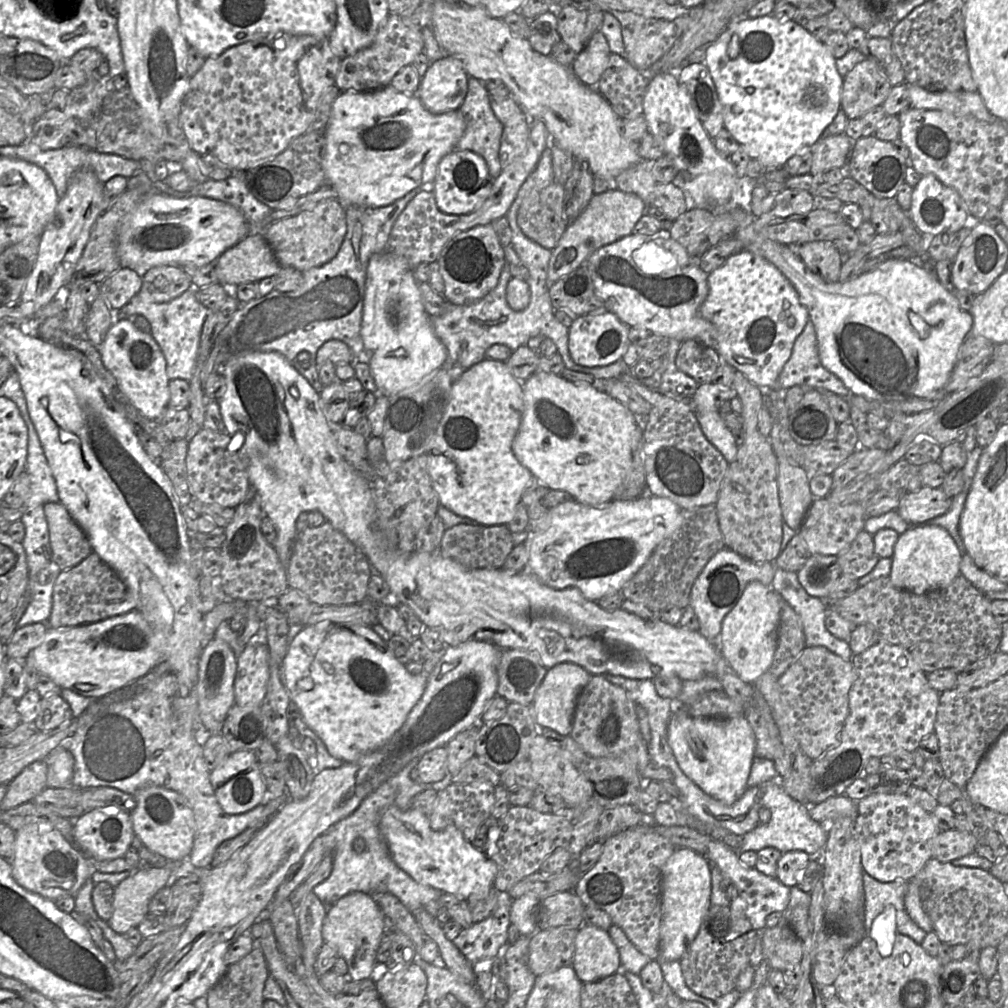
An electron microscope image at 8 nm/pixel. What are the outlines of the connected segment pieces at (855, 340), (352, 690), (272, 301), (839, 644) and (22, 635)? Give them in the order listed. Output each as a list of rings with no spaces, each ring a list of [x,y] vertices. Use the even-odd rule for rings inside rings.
[[[737,195],[732,197],[724,209],[712,209],[712,211],[732,212],[736,220],[736,230],[733,235],[744,244],[744,249],[750,250],[766,259],[789,280],[797,291],[801,304],[806,307],[808,317],[813,323],[817,338],[818,355],[822,366],[839,378],[846,388],[849,389],[850,393],[877,401],[902,401],[910,397],[924,397],[935,390],[944,388],[955,366],[959,349],[973,327],[973,316],[970,312],[960,307],[953,291],[945,289],[938,280],[932,279],[920,266],[907,259],[889,259],[872,272],[863,273],[849,282],[826,283],[818,275],[806,268],[796,253],[796,249],[761,236],[753,226],[753,221],[757,217],[754,217],[749,209],[737,205],[736,202]]]
[[[325,620],[315,625],[304,626],[288,644],[287,652],[284,658],[285,686],[290,702],[297,707],[306,725],[322,740],[330,755],[334,758],[342,760],[344,763],[350,763],[357,760],[361,756],[382,747],[403,725],[408,713],[421,698],[428,676],[442,657],[444,651],[445,649],[442,649],[439,652],[431,653],[422,664],[421,672],[417,675],[411,675],[406,671],[405,666],[399,663],[390,653],[387,642],[385,642],[376,632],[374,632],[371,627],[350,623],[333,623]]]
[[[421,187],[413,189],[394,203],[383,207],[346,207],[347,232],[337,255],[322,266],[303,271],[303,283],[298,289],[279,291],[274,288],[265,296],[241,304],[226,327],[219,333],[227,341],[228,357],[251,352],[278,352],[292,363],[296,361],[300,352],[307,351],[311,354],[313,366],[318,369],[315,361],[317,351],[325,342],[338,339],[350,347],[355,356],[355,361],[369,363],[370,352],[364,348],[361,337],[367,266],[372,255],[388,249],[389,237],[394,223],[408,203],[421,190]]]
[[[776,568],[770,588],[777,592],[800,617],[806,647],[823,646],[844,660],[854,655],[848,641],[832,635],[825,627],[828,613],[826,599],[810,596],[798,581],[797,572]]]
[[[32,623],[17,628],[6,644],[7,658],[26,660],[28,654],[43,641],[47,623]]]

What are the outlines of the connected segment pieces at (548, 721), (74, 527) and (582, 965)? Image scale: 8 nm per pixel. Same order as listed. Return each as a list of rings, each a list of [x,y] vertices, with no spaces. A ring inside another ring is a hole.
[[[564,662],[547,669],[531,703],[537,726],[550,728],[562,737],[570,735],[577,697],[590,677],[591,675],[585,669],[574,663]]]
[[[59,501],[47,503],[44,513],[52,556],[61,571],[76,566],[92,553],[86,534]]]
[[[583,924],[578,928],[571,966],[582,983],[621,971],[619,953],[607,931]]]

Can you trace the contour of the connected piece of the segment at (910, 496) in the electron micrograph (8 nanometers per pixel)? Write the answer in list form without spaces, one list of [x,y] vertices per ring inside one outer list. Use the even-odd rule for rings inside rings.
[[[923,485],[918,491],[905,492],[896,511],[909,524],[920,525],[944,515],[951,504],[952,498],[948,497],[940,487]]]

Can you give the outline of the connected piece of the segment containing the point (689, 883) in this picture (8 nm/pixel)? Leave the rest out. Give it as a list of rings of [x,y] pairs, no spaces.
[[[676,848],[662,869],[659,961],[679,961],[696,937],[711,906],[711,868],[706,856],[689,848]]]

